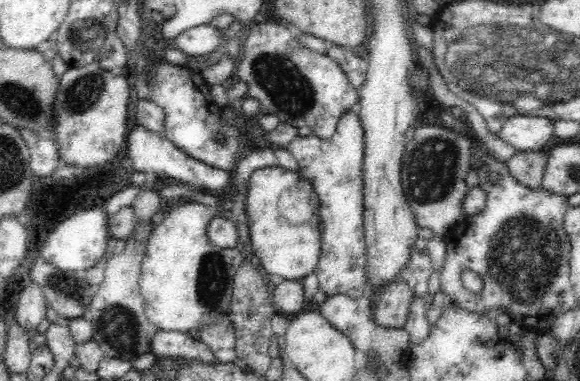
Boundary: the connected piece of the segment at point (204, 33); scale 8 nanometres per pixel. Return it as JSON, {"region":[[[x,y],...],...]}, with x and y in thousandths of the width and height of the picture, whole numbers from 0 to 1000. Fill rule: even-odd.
{"region":[[[360,63],[326,71],[298,102],[297,118],[319,144],[359,144],[384,113],[384,79],[374,79]]]}

